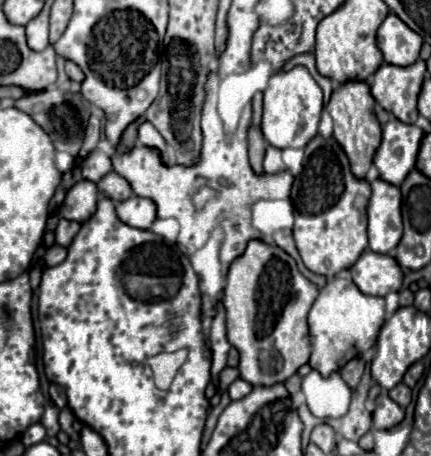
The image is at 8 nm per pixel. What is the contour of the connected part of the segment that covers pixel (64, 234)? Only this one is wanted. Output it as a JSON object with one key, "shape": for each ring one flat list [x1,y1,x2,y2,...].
{"shape":[[61,218,61,220,57,222,57,228,55,228,55,244,67,248,67,246,73,242,75,234,79,232,79,228,81,228,81,226,79,226,77,222,69,222,69,220]]}

